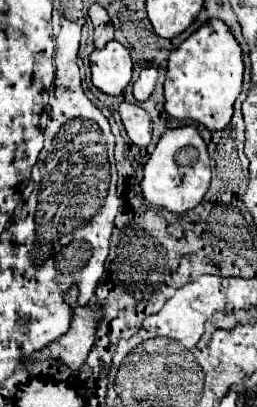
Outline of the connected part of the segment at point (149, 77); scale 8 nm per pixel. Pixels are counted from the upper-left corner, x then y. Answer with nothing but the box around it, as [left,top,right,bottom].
[133,68,157,102]

